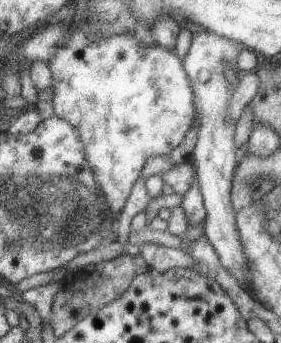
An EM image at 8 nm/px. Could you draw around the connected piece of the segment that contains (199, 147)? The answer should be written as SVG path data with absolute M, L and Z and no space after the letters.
M204 30L192 36L188 53L184 56L183 65L192 84L194 92L194 112L198 119L197 141L190 155L196 168L200 192L206 208L204 234L212 244L221 266L236 278L237 283L246 288L249 260L246 260L245 248L242 248L238 228L236 228L236 210L232 208L232 176L239 157L239 149L234 142L237 122L226 120L228 100L232 96L232 86L229 84L229 72L239 74L238 54L244 46L224 36L216 35L210 30Z

